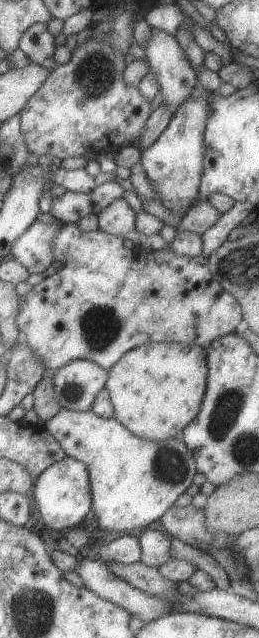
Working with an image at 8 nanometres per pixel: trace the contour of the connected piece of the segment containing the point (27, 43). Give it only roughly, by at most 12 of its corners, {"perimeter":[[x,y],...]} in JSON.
{"perimeter":[[47,23],[22,37],[21,50],[34,63],[55,67],[56,40]]}

